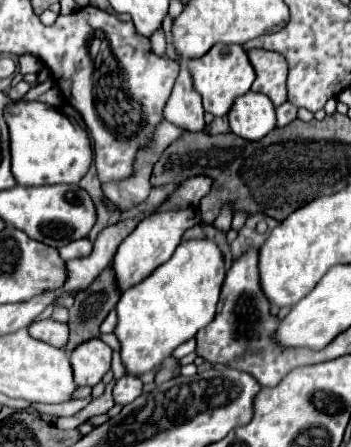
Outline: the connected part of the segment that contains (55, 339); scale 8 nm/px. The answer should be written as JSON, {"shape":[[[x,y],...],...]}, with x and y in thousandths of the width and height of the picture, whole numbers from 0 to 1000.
{"shape":[[[148,709],[120,714],[120,718],[97,718],[80,732],[80,740],[97,758],[114,758],[114,763],[142,767],[154,776],[182,776],[188,763],[194,763],[194,727],[171,723],[171,718],[154,718]]]}

